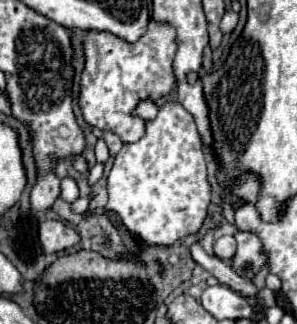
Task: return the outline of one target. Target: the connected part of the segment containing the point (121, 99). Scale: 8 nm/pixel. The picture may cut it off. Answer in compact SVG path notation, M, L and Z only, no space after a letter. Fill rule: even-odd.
M149 19L145 33L135 41L129 43L113 33L107 31L85 31L83 39L85 47L85 67L81 73L81 87L79 87L79 107L85 117L85 121L93 127L99 127L103 131L113 131L119 135L123 143L135 143L145 135L145 121L137 117L133 111L141 101L153 101L171 95L177 89L177 79L173 73L173 57L177 53L177 39L175 29L169 23L157 23L155 19Z

